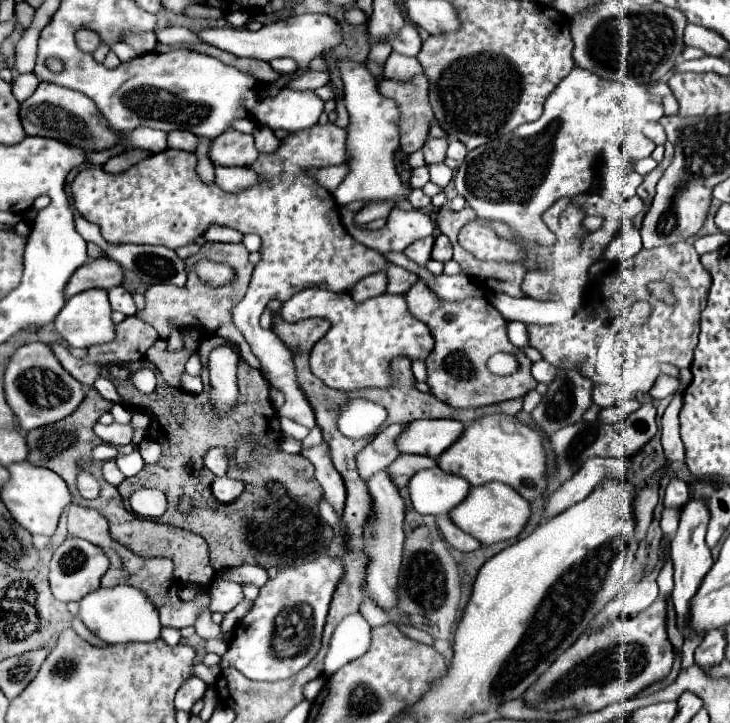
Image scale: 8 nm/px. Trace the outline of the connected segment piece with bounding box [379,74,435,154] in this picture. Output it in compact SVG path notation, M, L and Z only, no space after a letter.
M417 74L407 82L383 78L379 92L397 100L401 108L401 150L405 154L421 150L429 138L429 124L435 118L429 104L429 78L425 74Z

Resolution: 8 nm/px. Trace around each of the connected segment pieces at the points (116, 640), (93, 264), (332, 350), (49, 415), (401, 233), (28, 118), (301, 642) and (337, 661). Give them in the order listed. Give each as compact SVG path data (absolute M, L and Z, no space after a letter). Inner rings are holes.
M113 586L113 588L97 588L89 592L79 602L79 618L83 624L105 644L121 644L121 642L153 642L159 638L159 614L153 608L153 602L145 598L145 592L133 586Z
M97 258L89 260L81 268L73 272L69 278L69 284L65 288L65 300L69 300L73 294L79 294L89 288L113 288L119 286L123 280L123 270L113 262L111 258Z
M305 288L283 304L281 318L285 322L297 322L307 318L325 318L331 322L331 330L311 350L311 370L327 386L337 390L357 388L385 388L391 384L389 362L393 356L427 358L433 350L433 338L429 328L413 318L407 310L405 296L381 294L357 304L351 294L337 294L321 288Z
M43 342L25 344L11 356L11 360L7 362L3 384L7 404L15 412L19 426L27 432L63 420L81 404L85 396L85 386L81 386L73 376L69 376L69 372L61 368L51 348Z
M395 208L389 218L387 224L381 230L359 230L357 224L353 222L353 212L351 210L341 210L341 222L345 224L345 228L349 230L349 234L365 244L367 248L377 250L379 254L389 254L389 252L403 252L409 244L413 244L419 238L431 236L435 230L435 224L431 222L431 218L423 212L407 212L401 208Z
M41 82L37 90L33 92L33 96L21 104L19 116L27 136L45 136L55 140L65 140L65 144L73 144L83 150L105 152L119 146L125 140L123 134L113 132L113 128L109 128L109 122L101 116L101 112L97 112L97 106L85 94L63 88L59 84Z
M329 554L303 558L299 564L281 566L277 576L267 580L247 616L235 626L229 650L221 668L233 666L251 680L285 680L305 668L321 648L321 632L327 610L345 574L343 560Z
M359 612L343 618L343 622L335 628L331 636L329 650L323 662L323 674L331 676L347 662L365 654L369 642L371 642L371 626Z

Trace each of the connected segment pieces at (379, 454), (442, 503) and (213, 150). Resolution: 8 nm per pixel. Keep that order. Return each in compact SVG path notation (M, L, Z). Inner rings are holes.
M391 424L381 430L359 454L357 454L357 470L359 476L367 482L375 472L385 470L397 456L397 448L393 444L395 436L403 430L403 424Z
M429 468L417 472L407 488L411 504L421 514L447 514L455 508L469 492L469 482L443 472L441 468Z
M227 130L217 136L211 142L209 154L211 162L221 166L251 166L259 158L253 136L239 130Z

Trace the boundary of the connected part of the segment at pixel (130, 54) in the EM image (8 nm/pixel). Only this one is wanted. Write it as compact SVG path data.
M125 42L111 44L111 46L109 46L109 50L111 50L111 52L115 52L115 54L119 56L119 60L121 60L121 62L125 62L125 60L131 60L131 58L135 58L135 56L137 56L137 54L133 52L133 48L131 48L131 46L127 46Z

